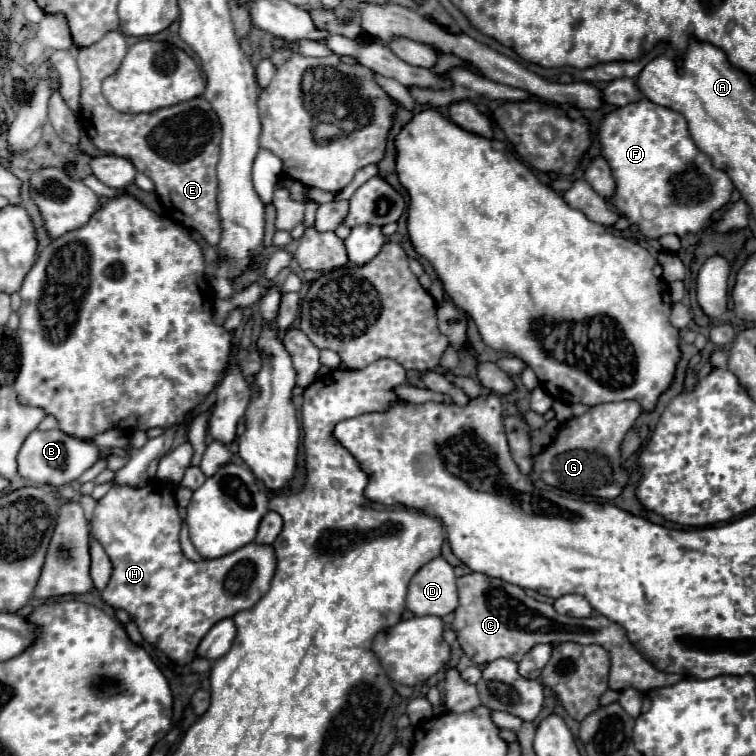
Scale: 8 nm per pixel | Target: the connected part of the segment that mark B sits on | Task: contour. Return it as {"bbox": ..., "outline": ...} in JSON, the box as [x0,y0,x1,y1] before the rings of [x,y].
{"bbox":[17,428,101,488],"outline":[[[53,428],[53,430],[33,430],[27,436],[27,440],[17,456],[17,462],[19,462],[19,474],[23,478],[27,478],[35,484],[57,488],[57,486],[77,480],[99,458],[101,458],[101,448],[93,440],[75,438],[75,436],[65,434],[59,428]]]}

